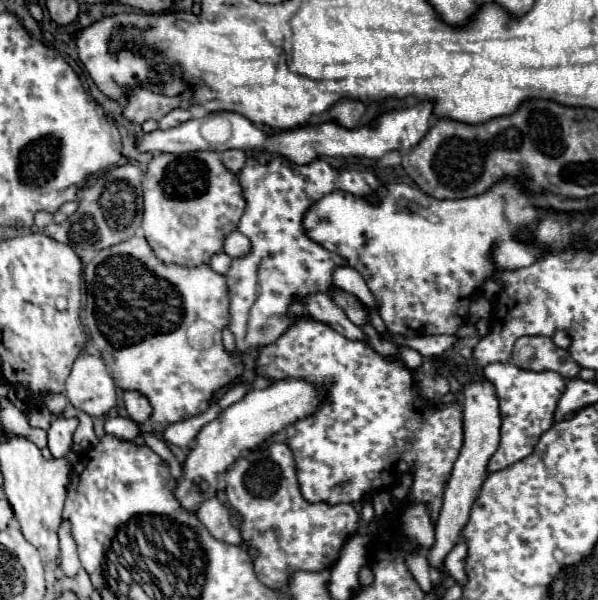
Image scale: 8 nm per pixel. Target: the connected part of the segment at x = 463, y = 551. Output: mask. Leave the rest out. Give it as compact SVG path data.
M461 540L447 556L447 574L457 580L457 584L467 584L465 574L465 558L467 558L467 542Z

